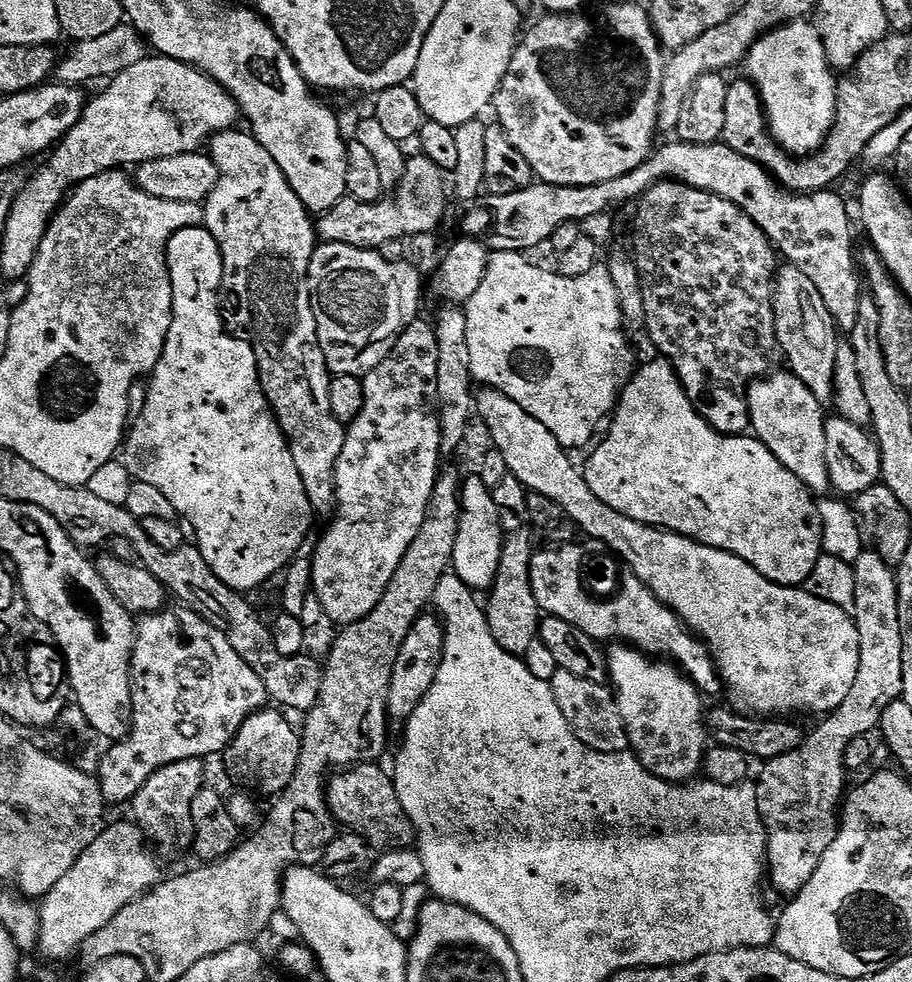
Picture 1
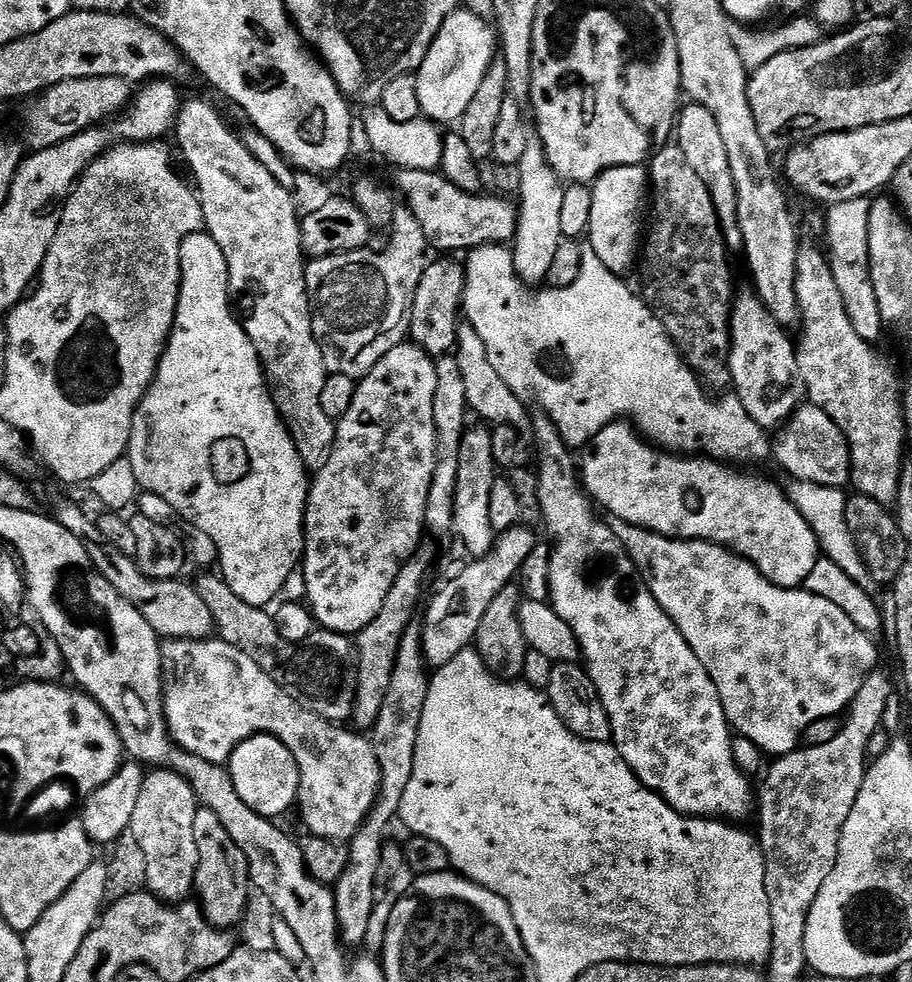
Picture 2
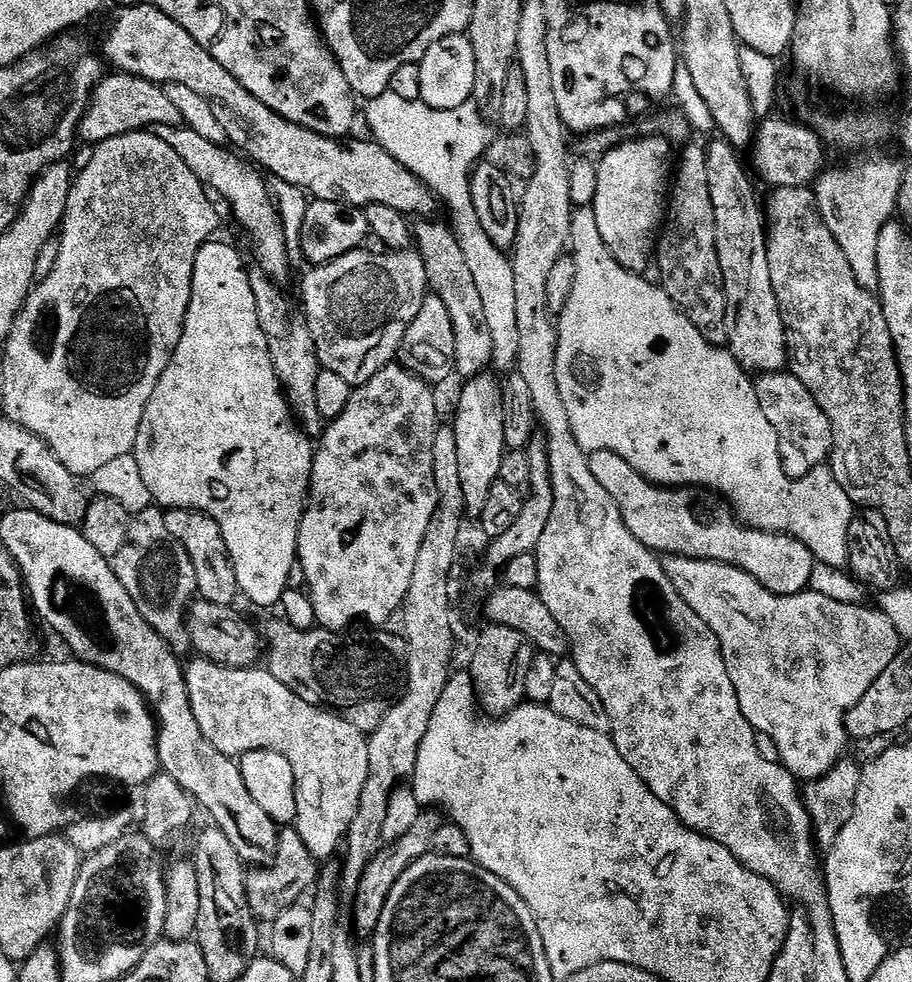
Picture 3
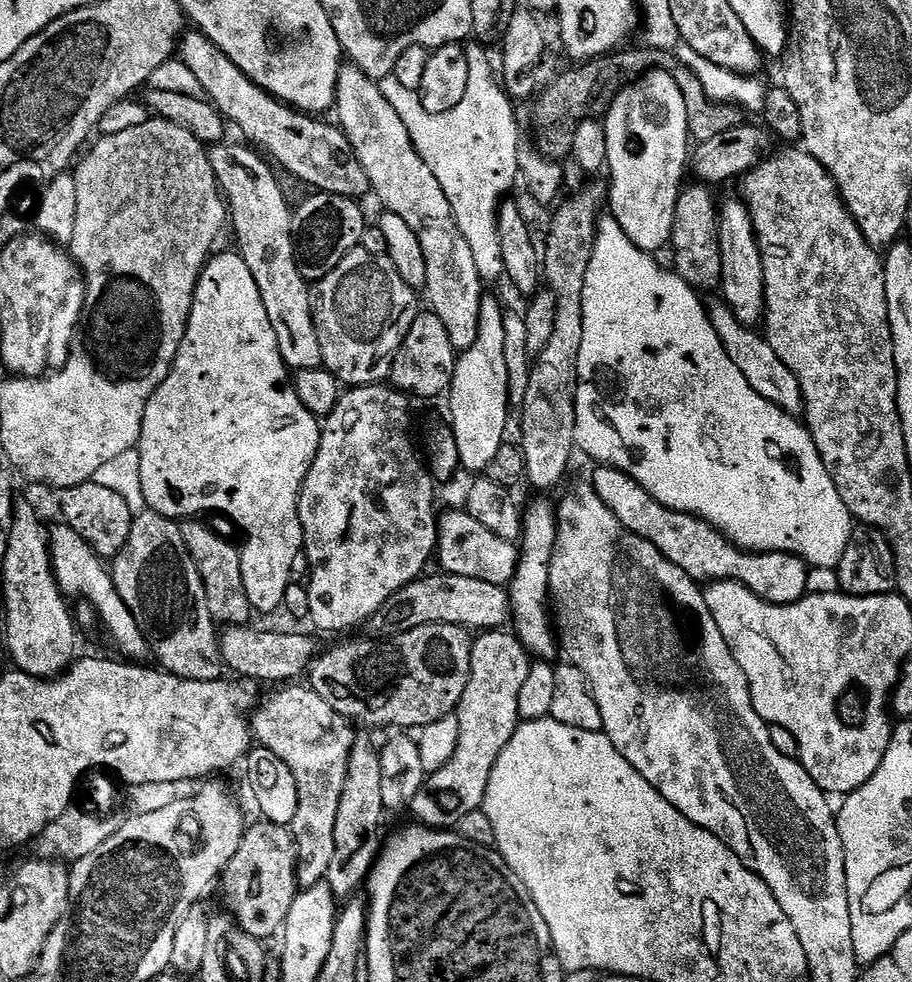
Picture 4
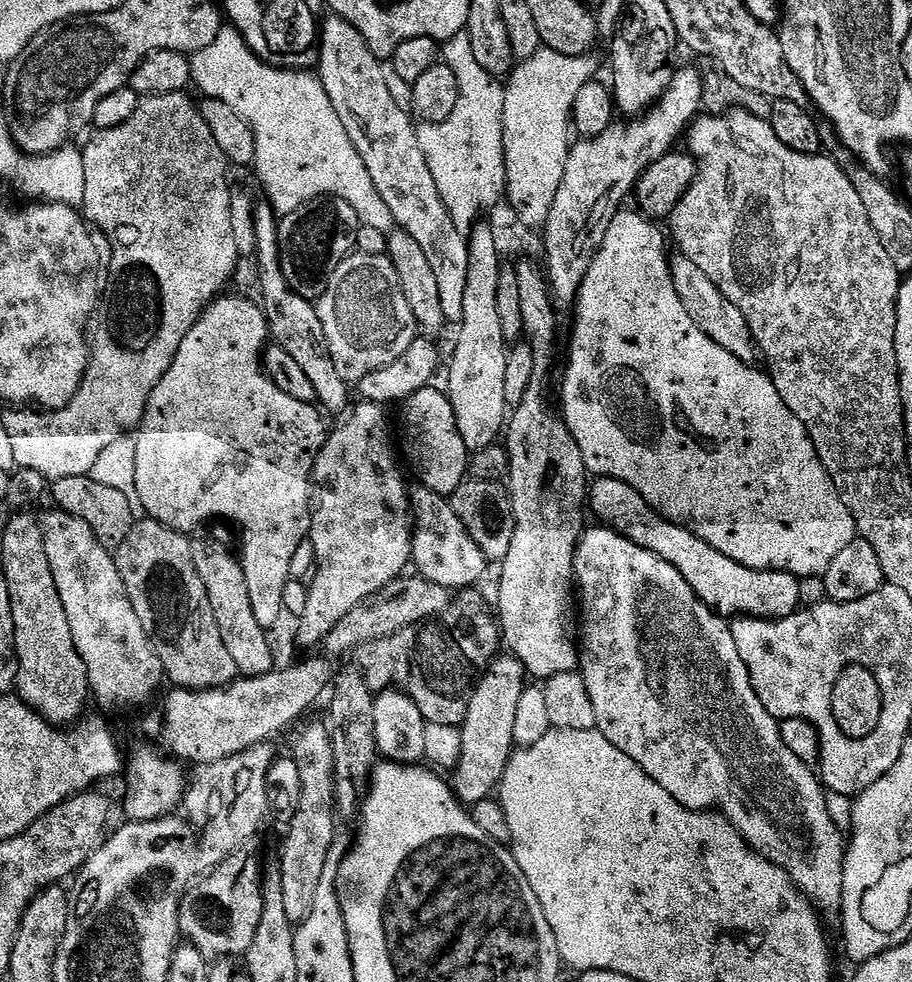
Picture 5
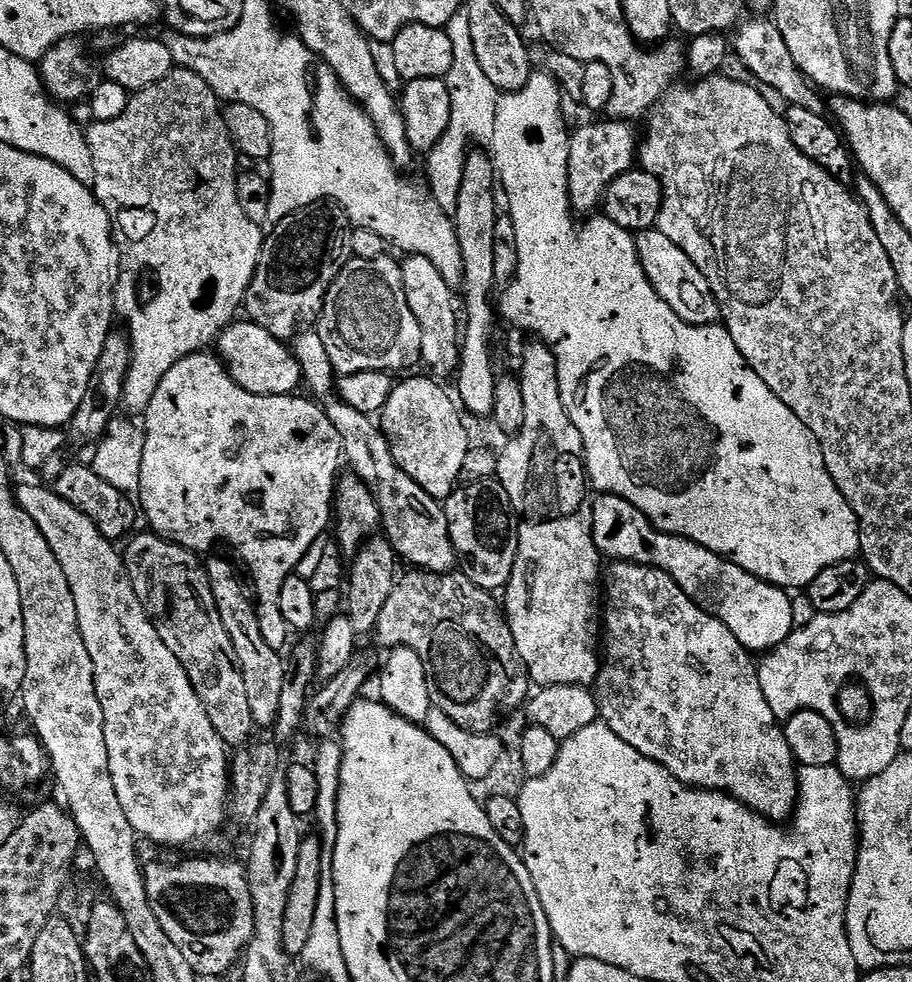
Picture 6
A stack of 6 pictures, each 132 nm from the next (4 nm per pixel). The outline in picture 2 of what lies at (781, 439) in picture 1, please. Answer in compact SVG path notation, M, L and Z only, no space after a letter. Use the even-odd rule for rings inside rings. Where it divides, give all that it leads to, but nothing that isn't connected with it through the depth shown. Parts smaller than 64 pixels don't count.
M748 290L748 292L741 291L736 299L732 301L732 322L730 327L732 329L732 349L728 355L728 365L730 366L730 374L732 375L731 387L734 389L734 394L742 402L742 406L746 406L746 414L750 414L750 418L754 418L754 422L758 422L760 428L765 430L779 429L784 421L788 420L798 407L798 399L796 400L796 384L798 388L800 371L798 370L798 362L796 361L796 345L793 337L790 338L784 333L787 332L785 325L778 323L774 318L774 314L770 314L770 310L760 301L755 291L752 290Z

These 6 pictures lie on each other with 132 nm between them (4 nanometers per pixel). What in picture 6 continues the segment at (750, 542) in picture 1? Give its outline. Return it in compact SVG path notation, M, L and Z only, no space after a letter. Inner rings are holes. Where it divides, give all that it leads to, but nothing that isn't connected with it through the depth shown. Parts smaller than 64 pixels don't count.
M609 492L592 500L592 533L601 557L612 562L625 560L631 564L645 564L660 568L696 603L702 611L717 616L742 642L746 651L767 654L777 648L793 632L792 596L775 584L767 584L754 574L742 570L733 560L727 560L714 550L706 550L698 542L684 536L660 532L634 506Z

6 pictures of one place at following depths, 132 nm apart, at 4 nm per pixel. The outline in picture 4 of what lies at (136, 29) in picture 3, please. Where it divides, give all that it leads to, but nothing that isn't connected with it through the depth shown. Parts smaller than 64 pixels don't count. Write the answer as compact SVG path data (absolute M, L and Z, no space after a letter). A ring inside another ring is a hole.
M199 30L185 31L178 44L178 58L190 66L205 97L215 104L225 121L232 123L233 120L245 136L244 140L270 158L273 165L281 164L294 179L309 184L316 192L349 198L369 195L362 162L358 162L346 134L335 123L323 124L320 121L323 119L289 108L269 92L264 92Z

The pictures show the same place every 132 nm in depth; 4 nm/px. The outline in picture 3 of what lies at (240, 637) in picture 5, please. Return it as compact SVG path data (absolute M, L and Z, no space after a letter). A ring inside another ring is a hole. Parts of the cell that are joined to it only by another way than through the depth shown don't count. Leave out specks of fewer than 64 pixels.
M169 508L164 512L166 527L170 534L186 546L186 554L190 554L190 562L194 562L194 578L199 599L206 602L218 602L218 606L232 606L241 595L238 578L234 574L232 559L226 546L226 538L222 538L220 524L214 522L205 512L195 512L189 508Z

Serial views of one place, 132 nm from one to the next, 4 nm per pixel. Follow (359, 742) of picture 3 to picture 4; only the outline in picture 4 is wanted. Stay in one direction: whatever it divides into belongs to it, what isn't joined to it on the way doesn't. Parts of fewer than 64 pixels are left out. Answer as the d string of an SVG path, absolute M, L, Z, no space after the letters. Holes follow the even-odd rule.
M280 686L269 691L272 693L255 705L250 716L250 727L255 743L278 754L278 758L282 758L282 762L290 766L294 782L298 782L298 814L294 814L290 831L296 842L296 883L301 889L305 889L325 883L324 875L330 868L330 857L334 854L334 818L338 816L338 802L346 780L346 766L354 735L352 736L353 727L349 721L338 715L330 702L318 698L318 694L307 686L296 687L300 686Z

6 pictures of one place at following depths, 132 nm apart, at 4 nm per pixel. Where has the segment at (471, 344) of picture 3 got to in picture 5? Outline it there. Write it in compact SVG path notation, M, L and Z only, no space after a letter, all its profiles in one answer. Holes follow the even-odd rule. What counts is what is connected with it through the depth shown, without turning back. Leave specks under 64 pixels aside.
M335 14L329 17L325 24L323 21L318 32L320 49L318 75L322 86L326 94L330 94L330 102L334 110L338 110L338 118L342 118L342 126L346 126L346 134L350 134L350 142L354 142L358 154L362 154L364 165L370 170L370 176L374 178L374 186L378 186L378 194L382 194L382 202L390 206L393 221L406 234L410 234L410 238L415 238L418 246L422 246L438 281L445 321L452 326L459 325L463 316L462 302L465 300L466 291L468 250L466 236L459 233L451 222L450 214L443 204L442 194L438 192L434 175L431 174L422 147L419 146L417 125L412 124L413 117L409 109L394 101L393 95L390 94L389 87L386 86L382 61L372 53L370 46L366 46L362 34L358 34L358 30L350 26L350 22L346 22L341 16Z

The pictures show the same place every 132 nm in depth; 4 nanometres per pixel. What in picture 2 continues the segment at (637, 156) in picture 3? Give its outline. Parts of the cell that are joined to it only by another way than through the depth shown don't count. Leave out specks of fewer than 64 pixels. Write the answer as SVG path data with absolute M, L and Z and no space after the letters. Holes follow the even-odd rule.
M638 164L611 168L596 177L591 191L593 201L586 233L587 247L602 258L602 266L606 266L606 270L615 276L627 277L627 272L635 264L637 267L638 253L642 248L642 225L646 220L646 201L650 196L649 169Z

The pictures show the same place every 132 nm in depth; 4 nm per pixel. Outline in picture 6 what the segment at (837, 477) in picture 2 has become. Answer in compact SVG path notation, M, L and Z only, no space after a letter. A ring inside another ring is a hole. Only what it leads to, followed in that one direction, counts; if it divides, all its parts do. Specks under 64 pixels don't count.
M649 228L648 231L639 233L636 236L636 249L640 254L640 261L646 270L649 282L654 286L654 290L688 324L715 324L721 319L722 309L715 296L712 295L710 282L690 262L690 258L666 234L662 234L660 229Z

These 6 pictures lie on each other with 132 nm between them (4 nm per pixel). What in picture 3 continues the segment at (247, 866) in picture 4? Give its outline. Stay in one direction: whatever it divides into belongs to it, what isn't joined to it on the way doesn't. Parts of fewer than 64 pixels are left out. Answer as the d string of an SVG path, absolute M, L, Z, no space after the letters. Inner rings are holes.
M288 826L280 832L280 840L276 843L276 857L267 866L256 866L246 876L246 898L250 902L250 910L256 915L257 921L271 922L277 920L287 908L293 908L305 898L304 891L311 889L318 879L318 862L306 850L306 842L296 833L295 827Z

